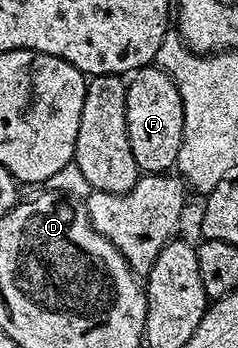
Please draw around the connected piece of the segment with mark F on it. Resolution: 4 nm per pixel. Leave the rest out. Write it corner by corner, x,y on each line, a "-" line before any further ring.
150,65
134,79
137,80
129,87
127,119
135,159
142,172
168,172
170,169
176,168
177,158
185,142
184,101
181,99
177,83
168,71
160,66

